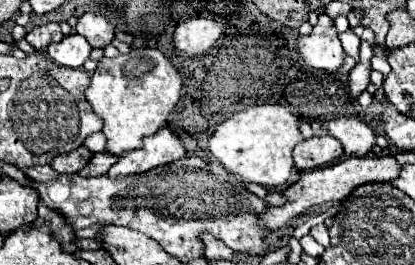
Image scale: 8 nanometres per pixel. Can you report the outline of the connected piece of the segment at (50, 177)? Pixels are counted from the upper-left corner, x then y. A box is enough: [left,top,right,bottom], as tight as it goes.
[24,165,60,181]

